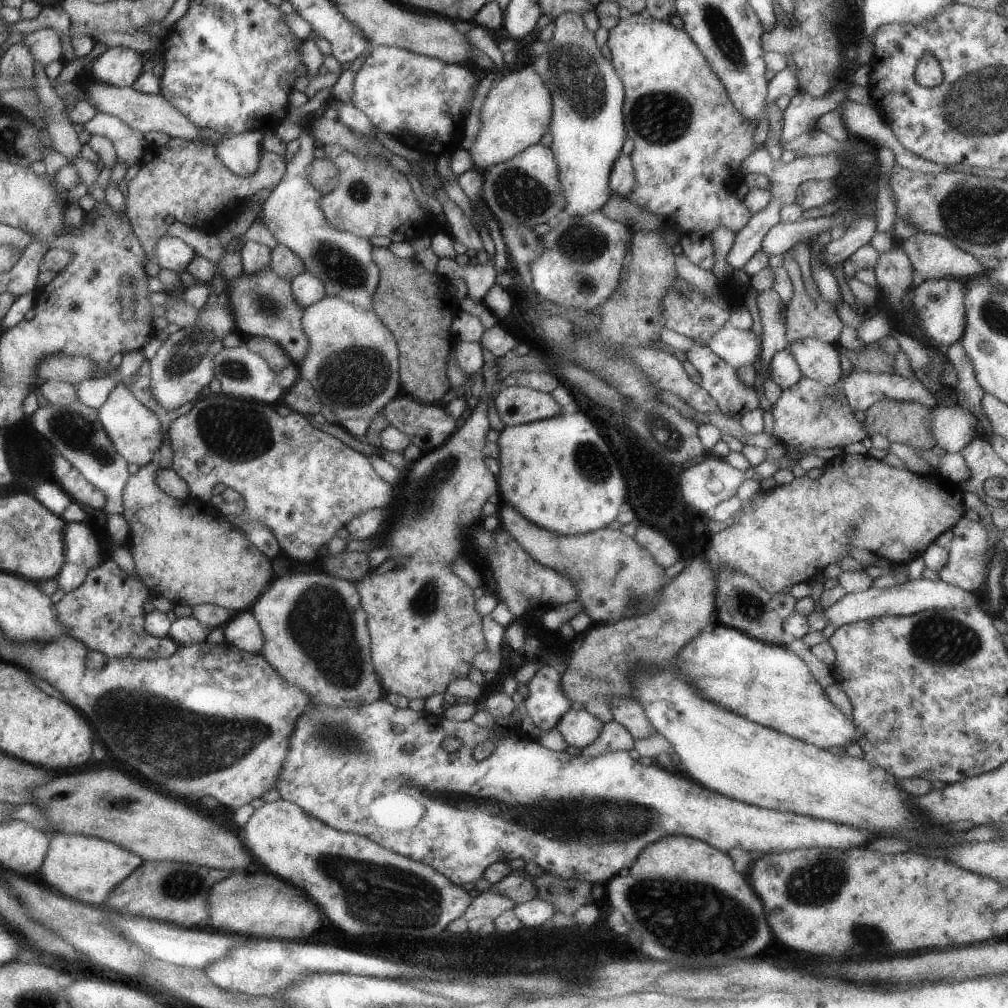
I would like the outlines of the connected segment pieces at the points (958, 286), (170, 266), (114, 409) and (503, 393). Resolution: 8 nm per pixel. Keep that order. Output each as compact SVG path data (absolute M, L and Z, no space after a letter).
M944 278L927 279L915 288L912 288L912 303L916 310L916 323L922 328L922 333L928 338L929 344L934 347L943 345L947 348L963 334L965 328L965 307L963 297L965 296L966 286L964 279Z
M163 235L156 244L156 262L160 269L183 272L196 252L180 238Z
M122 382L117 383L96 411L98 421L108 439L128 463L135 463L140 467L148 462L159 462L159 446L163 442L163 430L157 416L139 402Z
M503 387L492 402L504 426L540 421L562 412L550 393L525 387Z

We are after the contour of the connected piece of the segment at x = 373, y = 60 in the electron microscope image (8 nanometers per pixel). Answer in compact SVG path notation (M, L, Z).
M377 45L372 47L369 56L355 73L352 86L352 105L361 110L381 132L391 134L403 146L416 150L421 155L427 154L429 140L437 134L439 146L445 148L451 144L455 128L462 126L463 118L473 98L479 79L467 63L446 63L438 58L427 57L399 47Z

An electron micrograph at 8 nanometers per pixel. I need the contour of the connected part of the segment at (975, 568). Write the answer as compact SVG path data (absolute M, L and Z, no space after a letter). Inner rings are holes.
M965 515L957 520L951 528L952 536L949 540L947 562L935 573L939 580L958 586L959 589L974 593L981 592L986 582L987 563L991 560L985 555L989 550L989 540L987 539L987 530L983 525L981 521L969 520Z

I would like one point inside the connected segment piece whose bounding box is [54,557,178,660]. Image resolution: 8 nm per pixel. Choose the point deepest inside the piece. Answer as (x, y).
(105, 613)

